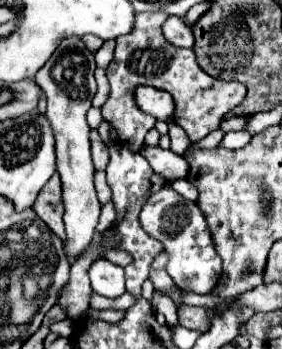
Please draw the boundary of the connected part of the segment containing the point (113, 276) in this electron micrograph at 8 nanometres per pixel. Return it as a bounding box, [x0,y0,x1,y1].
[89,258,125,298]

